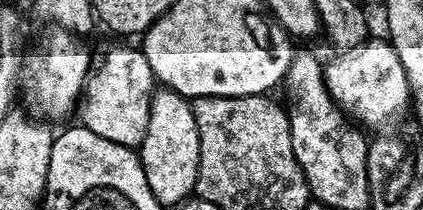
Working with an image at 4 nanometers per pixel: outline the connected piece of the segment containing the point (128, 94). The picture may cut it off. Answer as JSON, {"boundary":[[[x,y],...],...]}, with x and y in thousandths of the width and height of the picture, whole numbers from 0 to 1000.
{"boundary":[[[265,224],[248,252],[236,324],[229,338],[225,324],[222,352],[206,381],[203,467],[184,529],[187,581],[203,614],[232,633],[232,652],[251,652],[251,671],[270,671],[291,700],[329,705],[331,676],[345,652],[359,438],[371,414],[369,362],[338,238]]]}

